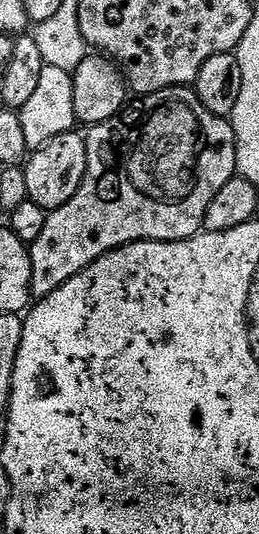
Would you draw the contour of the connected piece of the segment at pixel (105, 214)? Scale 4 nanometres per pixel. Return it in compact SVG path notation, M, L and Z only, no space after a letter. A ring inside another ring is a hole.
M174 86L156 94L140 97L135 100L135 103L133 102L130 103L130 106L132 105L131 110L129 106L118 116L109 119L107 122L102 122L100 126L92 126L86 131L88 133L87 146L85 145L87 171L83 177L81 188L77 188L73 200L69 200L61 208L48 213L47 223L41 232L41 236L37 236L37 240L30 243L31 293L36 299L49 296L49 292L61 288L61 284L65 284L65 280L77 276L89 264L93 264L101 256L105 256L110 250L116 250L119 246L127 246L131 242L183 242L186 238L191 238L194 234L200 233L203 230L205 212L209 212L209 204L213 200L213 196L217 196L217 192L221 192L221 188L225 188L225 184L229 184L229 180L236 177L235 133L231 123L228 119L219 118L208 112L201 104L199 97L196 96L194 89L186 86Z

